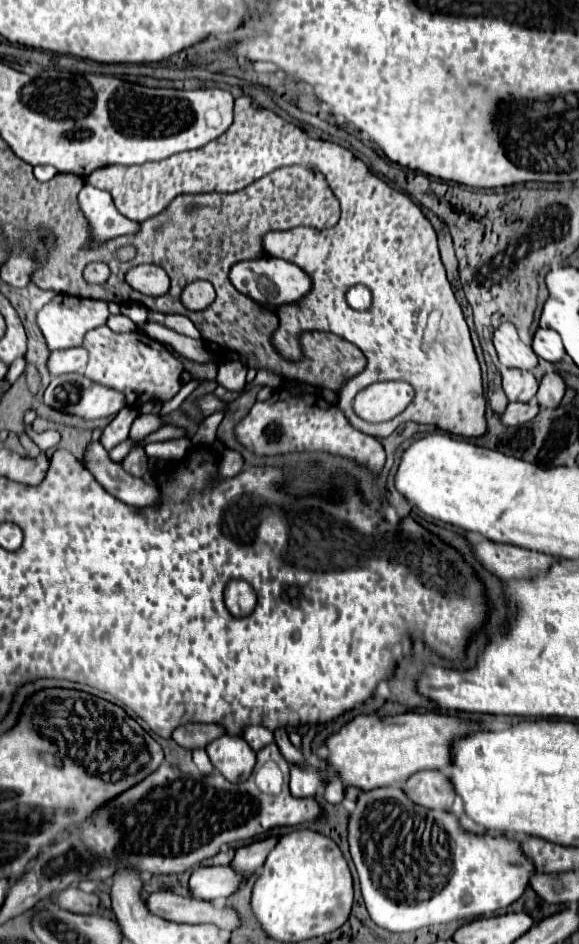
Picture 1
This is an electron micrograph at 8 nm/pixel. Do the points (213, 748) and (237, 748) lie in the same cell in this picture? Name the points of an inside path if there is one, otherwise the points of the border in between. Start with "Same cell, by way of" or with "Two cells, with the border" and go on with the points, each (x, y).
Same cell, by way of (215, 756)

